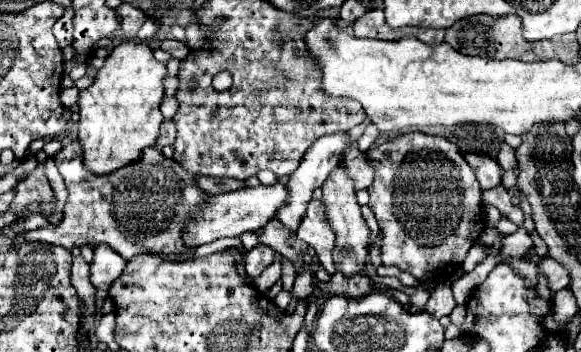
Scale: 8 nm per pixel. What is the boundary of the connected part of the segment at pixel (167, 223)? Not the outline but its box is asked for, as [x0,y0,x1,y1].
[18,140,210,260]

